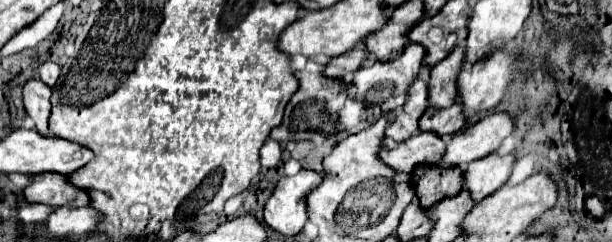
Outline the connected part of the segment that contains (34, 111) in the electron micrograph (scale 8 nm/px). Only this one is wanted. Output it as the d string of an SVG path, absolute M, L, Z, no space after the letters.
M39 79L25 83L23 87L23 103L27 115L35 121L35 127L43 137L53 137L49 131L49 115L51 115L51 89L45 87Z

